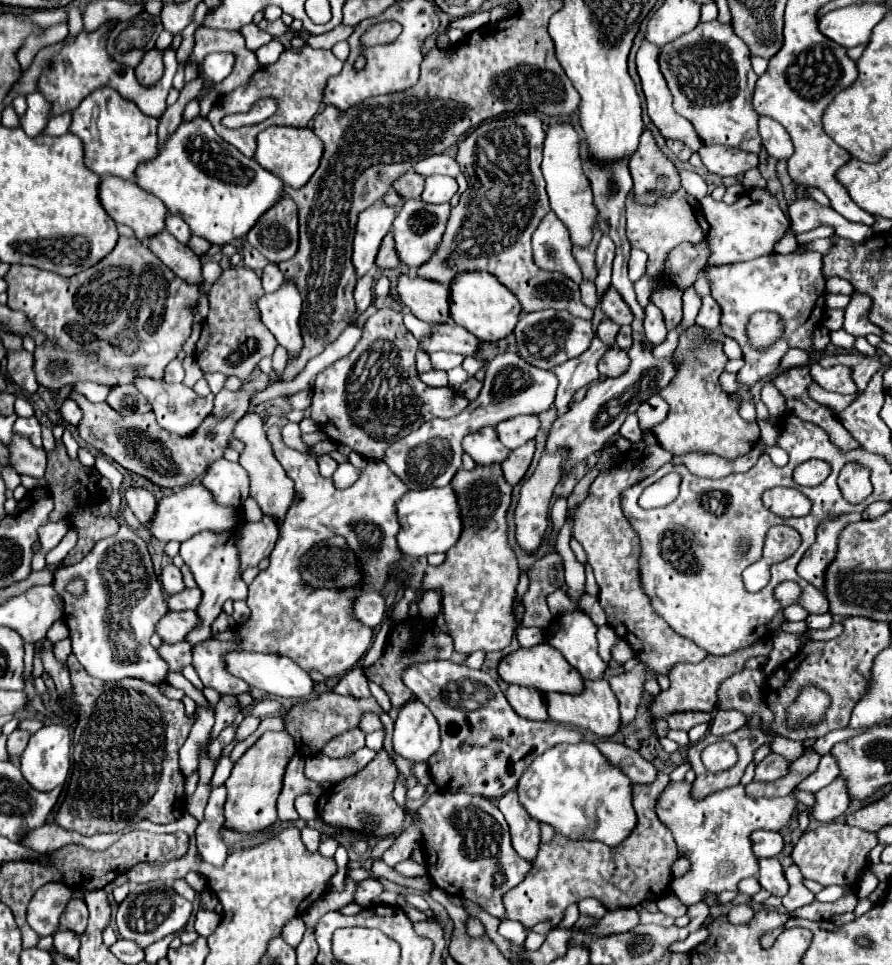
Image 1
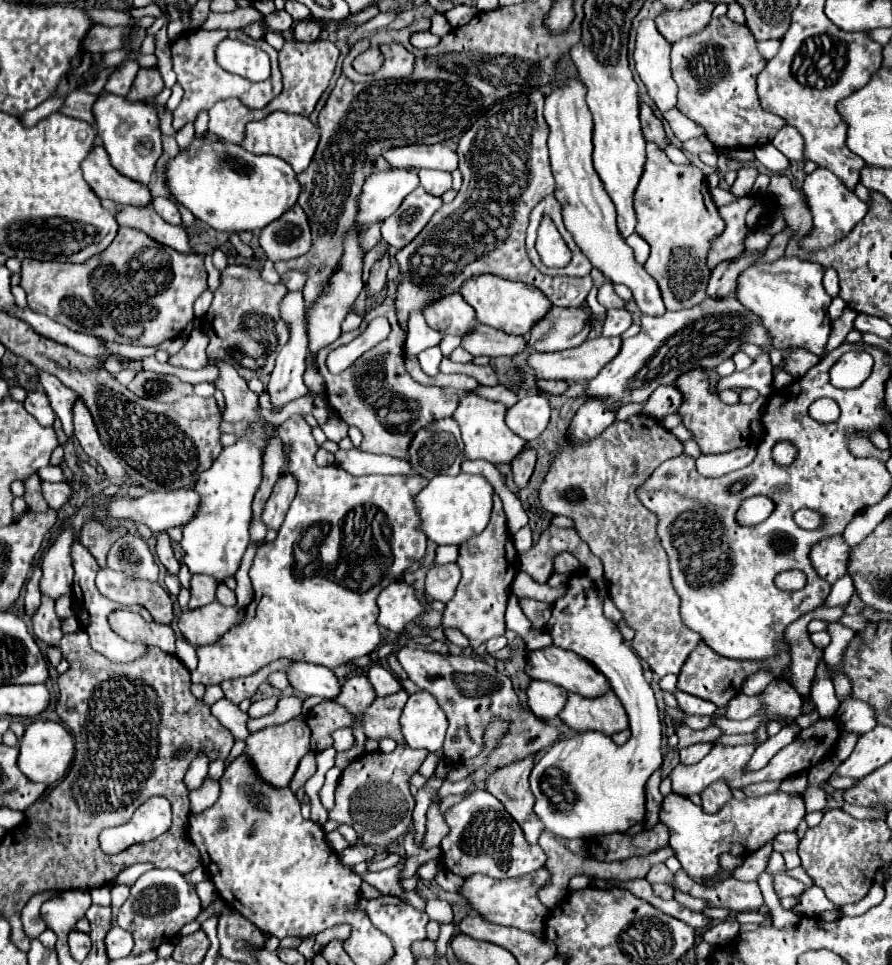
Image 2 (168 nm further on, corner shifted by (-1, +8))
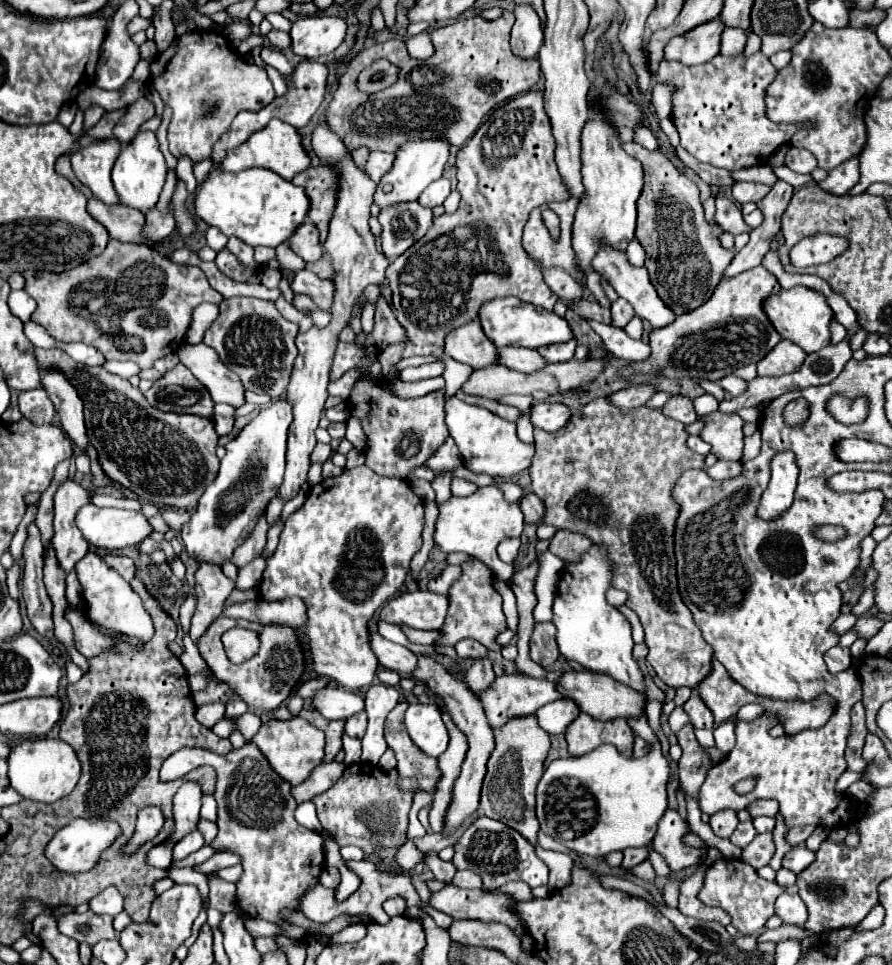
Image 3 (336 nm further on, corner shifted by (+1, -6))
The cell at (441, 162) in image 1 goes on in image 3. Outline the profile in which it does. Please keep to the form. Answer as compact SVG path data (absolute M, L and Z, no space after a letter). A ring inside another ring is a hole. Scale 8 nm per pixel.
M371 152L369 162L365 166L365 172L367 172L369 178L379 182L379 178L391 170L393 162L395 162L395 154L393 152Z

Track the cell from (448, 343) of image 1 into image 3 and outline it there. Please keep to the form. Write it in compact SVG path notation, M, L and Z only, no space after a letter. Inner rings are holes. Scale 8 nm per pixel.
M501 348L497 350L497 364L503 364L517 372L533 372L547 362L535 350L521 350L521 348Z

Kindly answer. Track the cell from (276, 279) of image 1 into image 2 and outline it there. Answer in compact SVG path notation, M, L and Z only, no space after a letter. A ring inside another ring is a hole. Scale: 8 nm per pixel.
M287 270L283 276L281 276L281 282L287 284L289 290L301 290L303 284L307 280L307 274L305 272L299 272L299 270Z

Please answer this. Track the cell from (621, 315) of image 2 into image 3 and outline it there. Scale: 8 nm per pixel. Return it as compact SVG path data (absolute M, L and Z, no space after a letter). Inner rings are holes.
M619 298L617 302L611 304L611 326L623 330L633 316L635 316L633 308L631 308L623 298Z

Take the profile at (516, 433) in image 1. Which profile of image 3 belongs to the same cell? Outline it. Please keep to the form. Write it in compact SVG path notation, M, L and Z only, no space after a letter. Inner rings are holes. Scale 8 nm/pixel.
M537 402L531 406L531 424L545 432L557 432L563 428L569 420L569 408L563 404L549 404L549 402Z

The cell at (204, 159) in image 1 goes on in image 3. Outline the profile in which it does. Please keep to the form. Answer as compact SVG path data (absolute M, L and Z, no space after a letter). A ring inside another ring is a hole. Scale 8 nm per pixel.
M211 168L207 178L195 188L195 216L207 226L219 228L225 236L235 236L249 246L279 246L293 228L307 218L309 200L305 190L283 180L279 174L265 168L249 168L241 172L225 172Z

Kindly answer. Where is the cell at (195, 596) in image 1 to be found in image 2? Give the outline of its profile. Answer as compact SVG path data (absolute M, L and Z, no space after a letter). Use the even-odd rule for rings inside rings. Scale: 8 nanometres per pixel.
M193 574L191 578L191 602L189 608L201 608L207 606L215 600L215 590L219 582L213 576L203 576L203 574Z

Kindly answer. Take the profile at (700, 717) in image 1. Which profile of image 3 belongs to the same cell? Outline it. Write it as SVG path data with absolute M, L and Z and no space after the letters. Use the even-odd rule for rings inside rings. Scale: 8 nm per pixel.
M691 694L691 698L683 704L683 710L689 714L689 720L695 728L713 728L713 714L701 702L701 698L697 698L697 694Z

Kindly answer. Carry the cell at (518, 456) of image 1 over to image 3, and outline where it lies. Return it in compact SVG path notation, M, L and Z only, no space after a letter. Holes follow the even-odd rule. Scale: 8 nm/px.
M531 492L531 494L525 494L521 500L519 500L519 506L521 506L521 512L525 514L525 522L531 524L531 522L541 522L541 514L543 514L543 506L541 506L541 500Z

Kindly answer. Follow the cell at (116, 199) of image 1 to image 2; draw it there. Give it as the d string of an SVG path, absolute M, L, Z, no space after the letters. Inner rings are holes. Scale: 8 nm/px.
M95 146L81 164L83 178L99 198L109 198L117 204L135 204L145 206L151 202L151 190L135 180L125 180L115 168L111 168L109 156L103 152L103 146Z

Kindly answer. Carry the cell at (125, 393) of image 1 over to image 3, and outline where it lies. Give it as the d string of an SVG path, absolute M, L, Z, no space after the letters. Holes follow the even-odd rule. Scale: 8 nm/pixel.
M181 362L145 392L145 400L149 406L163 412L185 412L207 418L211 418L213 412L209 392Z

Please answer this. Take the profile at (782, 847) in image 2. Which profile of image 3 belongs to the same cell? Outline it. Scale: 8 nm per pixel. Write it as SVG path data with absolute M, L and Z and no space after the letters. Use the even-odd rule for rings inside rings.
M795 846L795 848L791 848L787 854L785 854L785 858L783 858L783 868L789 868L789 870L793 870L795 874L797 872L801 872L801 870L805 870L811 862L813 862L813 852L809 850L809 848L805 848L805 846Z

